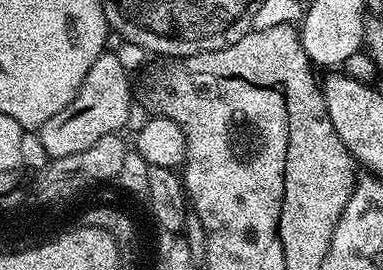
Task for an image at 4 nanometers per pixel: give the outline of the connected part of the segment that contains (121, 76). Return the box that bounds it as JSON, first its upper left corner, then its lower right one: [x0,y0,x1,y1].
[37,51,133,159]

